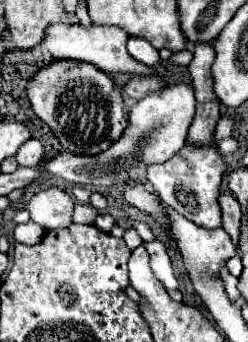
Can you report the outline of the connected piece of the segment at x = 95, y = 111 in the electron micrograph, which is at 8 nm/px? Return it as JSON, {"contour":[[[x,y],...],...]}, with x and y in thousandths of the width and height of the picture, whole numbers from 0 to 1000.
{"contour":[[[218,173],[105,243],[105,284],[137,330],[218,383],[250,430],[282,447],[411,447],[492,401],[508,371],[492,272],[435,213],[347,178]]]}

